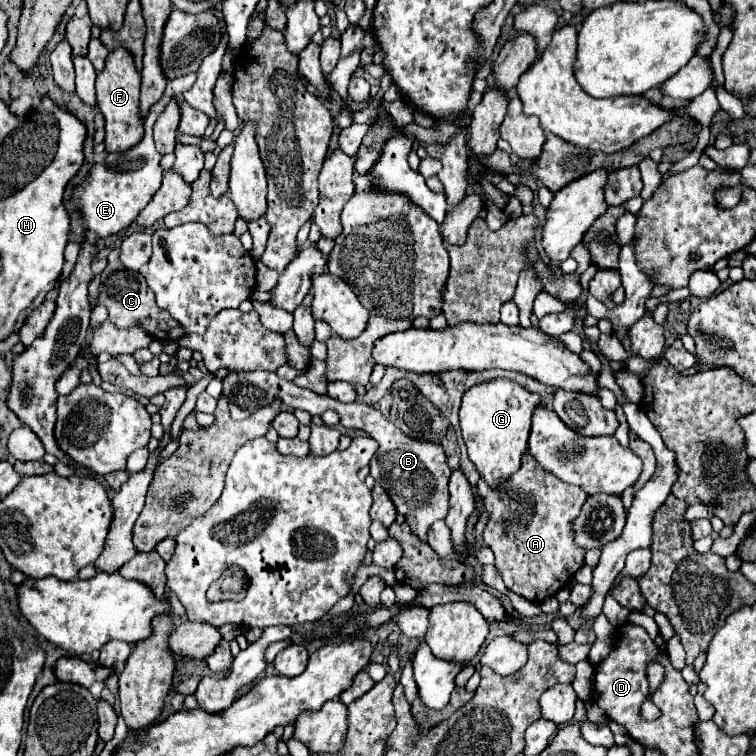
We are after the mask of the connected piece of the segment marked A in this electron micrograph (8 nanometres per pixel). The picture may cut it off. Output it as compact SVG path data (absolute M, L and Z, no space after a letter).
M524 454L522 468L500 492L480 480L474 494L484 496L490 512L484 542L494 552L496 568L512 592L532 602L542 602L554 596L584 566L584 550L574 546L570 520L578 516L588 494L544 472L530 454Z

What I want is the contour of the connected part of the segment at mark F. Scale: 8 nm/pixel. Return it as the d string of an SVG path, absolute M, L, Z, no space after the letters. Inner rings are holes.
M116 48L108 54L106 68L98 74L96 80L96 96L98 108L106 120L106 150L118 154L134 148L144 138L144 118L140 112L140 74L136 72L130 52L126 52L124 48Z

